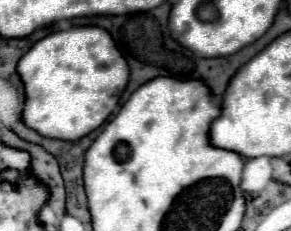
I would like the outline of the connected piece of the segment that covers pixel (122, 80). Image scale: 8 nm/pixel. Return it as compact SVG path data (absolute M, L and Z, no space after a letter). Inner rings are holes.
M72 27L68 31L58 31L40 39L26 55L22 55L16 71L26 93L22 123L38 131L42 137L62 141L78 141L80 137L98 129L118 105L120 93L128 83L128 63L116 49L110 33L100 27Z

